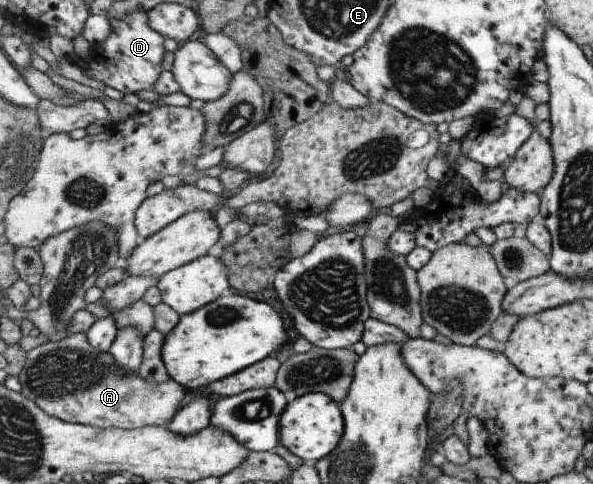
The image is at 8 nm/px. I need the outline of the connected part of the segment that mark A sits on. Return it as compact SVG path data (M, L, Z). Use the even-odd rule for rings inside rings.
M78 333L62 340L48 341L34 347L29 351L24 370L18 378L22 385L21 393L26 398L31 398L32 402L37 402L44 412L69 423L78 423L104 430L170 426L176 414L184 408L180 402L188 394L185 392L186 388L173 378L170 378L168 382L162 382L162 384L148 382L142 378L140 371L132 372L128 376L126 370L122 370L118 366L112 352L100 352L98 348L92 346L87 334Z

